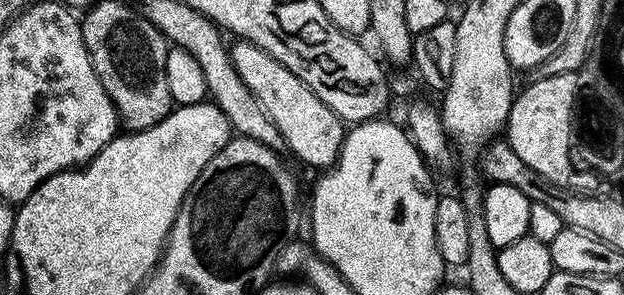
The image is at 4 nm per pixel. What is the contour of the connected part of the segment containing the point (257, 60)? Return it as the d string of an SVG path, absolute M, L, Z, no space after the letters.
M238 42L235 48L233 45L232 55L240 78L261 102L270 120L276 122L276 130L280 130L283 145L287 149L290 147L304 163L311 164L317 170L326 170L337 164L348 131L342 119L328 105L320 102L313 90L303 80L296 78L288 66L276 62L276 58L255 44Z

